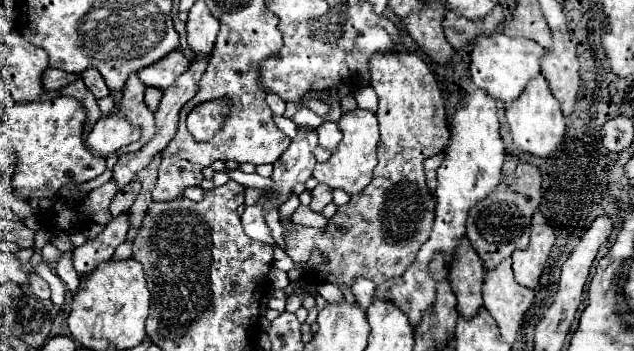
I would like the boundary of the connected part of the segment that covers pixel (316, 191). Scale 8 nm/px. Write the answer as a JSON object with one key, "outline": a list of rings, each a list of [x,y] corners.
{"outline":[[[317,184],[313,190],[311,190],[311,204],[309,204],[309,208],[313,210],[313,212],[319,212],[321,208],[325,208],[331,200],[333,200],[333,196],[331,196],[331,188],[329,186],[325,186],[325,184]]]}

